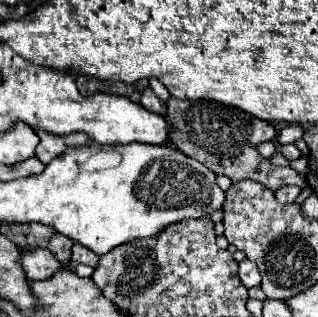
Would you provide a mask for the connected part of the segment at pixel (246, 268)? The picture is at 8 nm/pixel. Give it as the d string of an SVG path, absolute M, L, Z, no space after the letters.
M244 259L244 261L240 263L238 275L240 275L240 279L242 279L242 283L244 283L246 287L258 287L258 285L260 285L258 267L256 267L252 261L248 261L248 259Z

